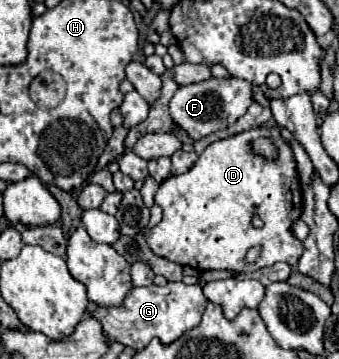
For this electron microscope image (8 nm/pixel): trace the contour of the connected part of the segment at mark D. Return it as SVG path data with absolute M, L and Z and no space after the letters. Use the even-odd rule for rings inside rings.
M257 127L221 141L215 141L203 149L199 155L199 161L183 175L171 175L167 177L157 193L155 193L155 203L163 209L163 219L157 227L149 229L145 233L147 245L151 251L159 257L165 257L169 261L175 261L179 265L189 265L199 271L209 271L209 269L227 269L235 273L253 273L261 267L271 267L279 261L295 267L301 253L303 253L303 243L295 239L291 225L295 219L301 217L303 209L303 193L297 177L297 163L293 157L291 147L279 137L279 127ZM265 137L269 139L275 149L277 149L277 159L267 159L259 153L253 151L253 141ZM259 215L263 219L263 227L255 229L251 225L251 217ZM261 245L261 257L253 263L245 263L245 253L247 249Z

